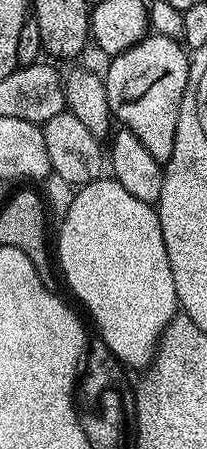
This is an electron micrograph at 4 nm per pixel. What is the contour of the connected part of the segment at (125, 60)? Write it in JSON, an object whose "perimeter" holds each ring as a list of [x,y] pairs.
{"perimeter":[[[151,33],[108,63],[111,64],[105,70],[105,82],[112,116],[135,134],[159,164],[166,165],[169,157],[173,157],[181,97],[191,68],[184,44],[178,39]]]}

